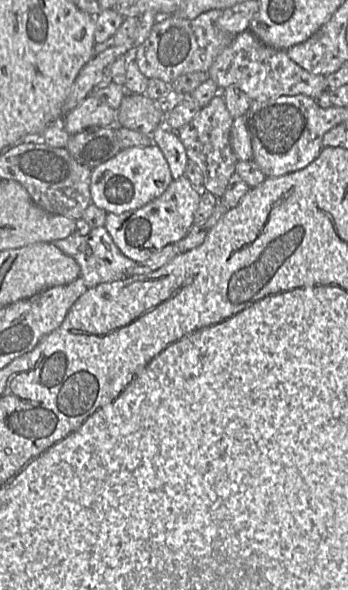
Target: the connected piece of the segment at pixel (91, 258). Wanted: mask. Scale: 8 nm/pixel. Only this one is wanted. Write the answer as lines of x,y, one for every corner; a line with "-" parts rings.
105,226
94,228
89,234
72,234
65,239
52,242
59,250
72,257
80,266
80,277
88,289
102,283
118,281
132,277
131,270
137,262
127,258
114,243

